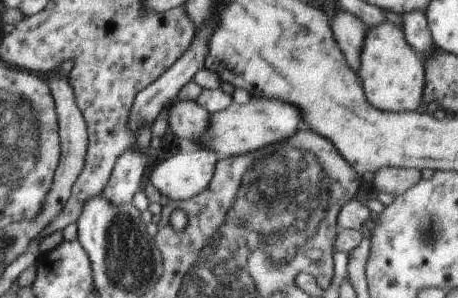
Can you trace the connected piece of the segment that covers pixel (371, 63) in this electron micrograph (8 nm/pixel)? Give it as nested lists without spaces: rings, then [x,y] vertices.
[[[384,23],[372,27],[366,35],[362,49],[362,65],[360,65],[360,81],[370,105],[380,111],[414,111],[422,103],[424,91],[424,65],[422,57],[406,43],[402,29],[392,23]]]

